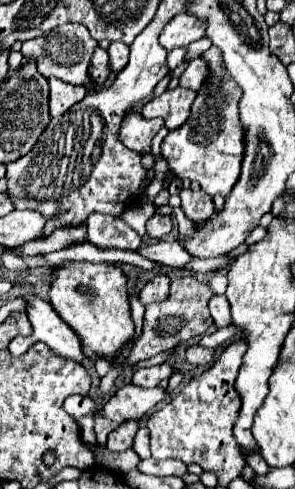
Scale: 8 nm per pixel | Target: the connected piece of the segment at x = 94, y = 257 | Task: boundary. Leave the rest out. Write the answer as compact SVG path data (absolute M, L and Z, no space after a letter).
M89 242L72 245L62 250L40 256L50 264L63 263L65 261L89 261L92 263L126 263L139 266L145 270L153 270L157 263L152 262L138 253L121 249L100 249Z

